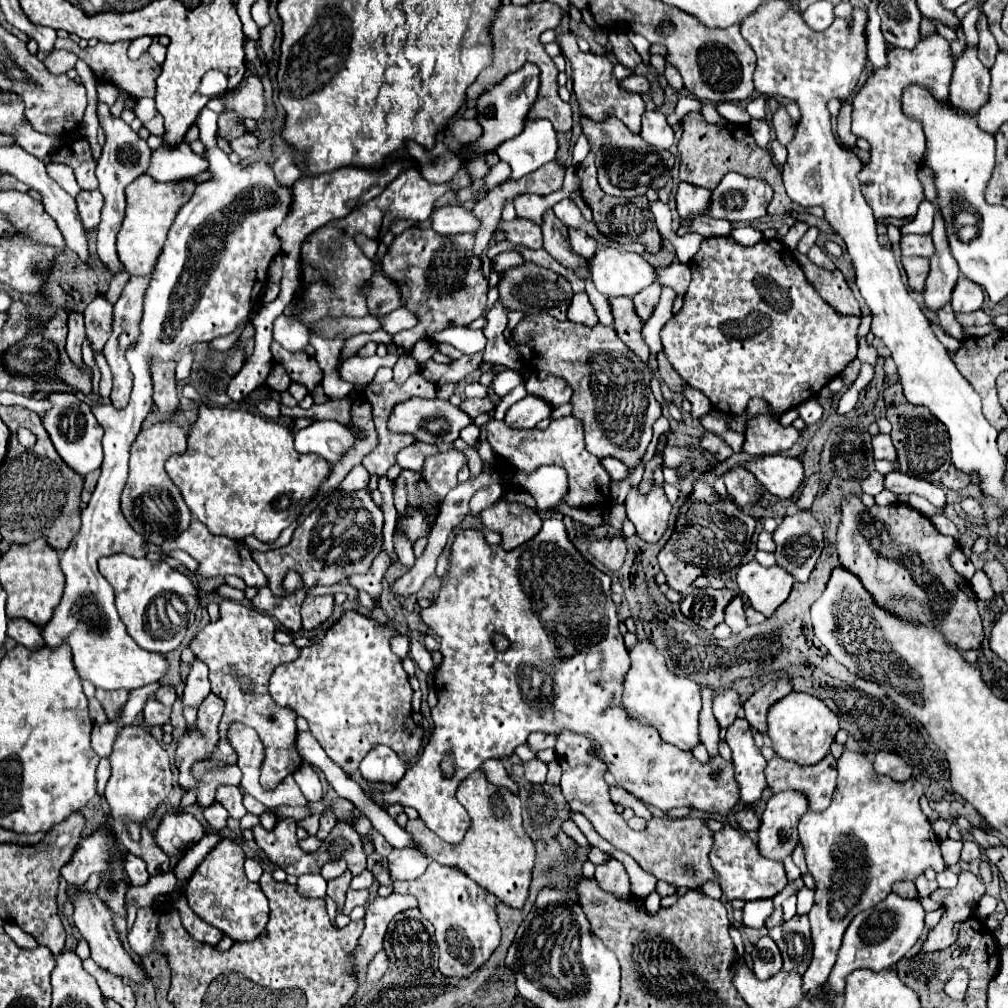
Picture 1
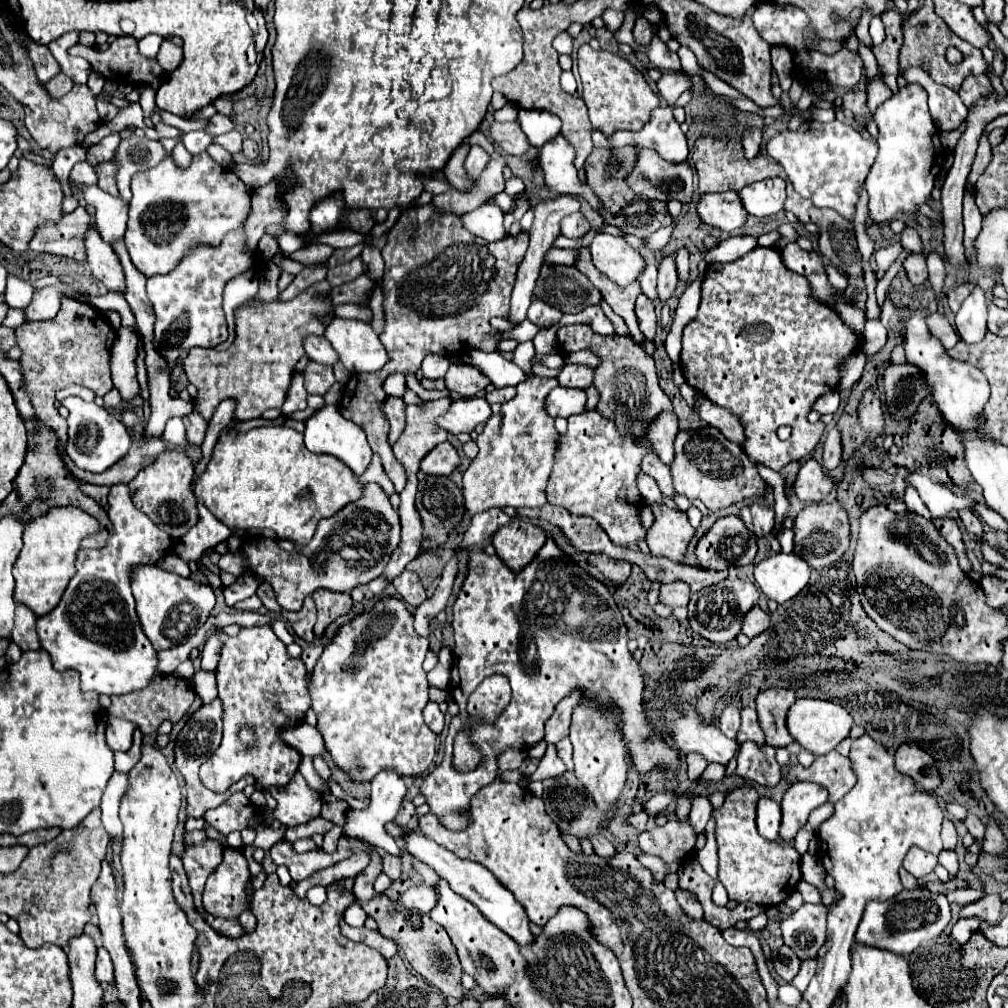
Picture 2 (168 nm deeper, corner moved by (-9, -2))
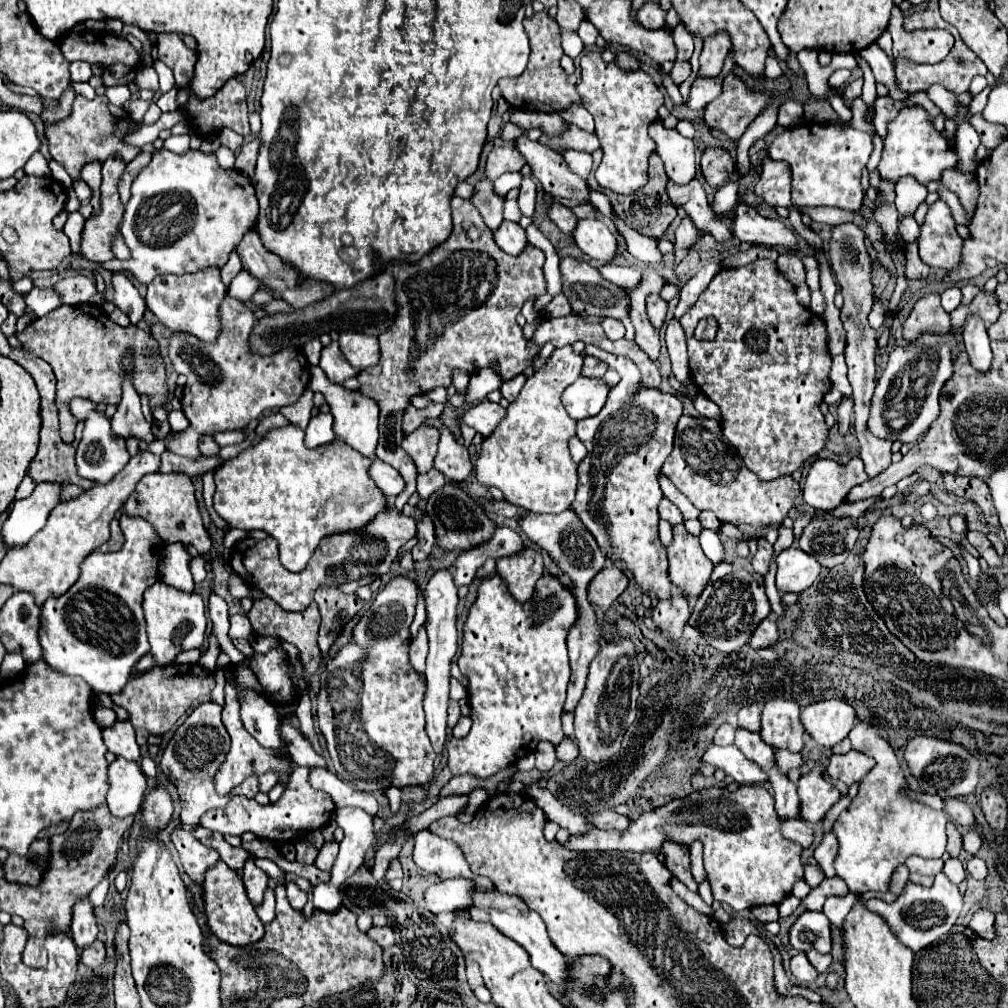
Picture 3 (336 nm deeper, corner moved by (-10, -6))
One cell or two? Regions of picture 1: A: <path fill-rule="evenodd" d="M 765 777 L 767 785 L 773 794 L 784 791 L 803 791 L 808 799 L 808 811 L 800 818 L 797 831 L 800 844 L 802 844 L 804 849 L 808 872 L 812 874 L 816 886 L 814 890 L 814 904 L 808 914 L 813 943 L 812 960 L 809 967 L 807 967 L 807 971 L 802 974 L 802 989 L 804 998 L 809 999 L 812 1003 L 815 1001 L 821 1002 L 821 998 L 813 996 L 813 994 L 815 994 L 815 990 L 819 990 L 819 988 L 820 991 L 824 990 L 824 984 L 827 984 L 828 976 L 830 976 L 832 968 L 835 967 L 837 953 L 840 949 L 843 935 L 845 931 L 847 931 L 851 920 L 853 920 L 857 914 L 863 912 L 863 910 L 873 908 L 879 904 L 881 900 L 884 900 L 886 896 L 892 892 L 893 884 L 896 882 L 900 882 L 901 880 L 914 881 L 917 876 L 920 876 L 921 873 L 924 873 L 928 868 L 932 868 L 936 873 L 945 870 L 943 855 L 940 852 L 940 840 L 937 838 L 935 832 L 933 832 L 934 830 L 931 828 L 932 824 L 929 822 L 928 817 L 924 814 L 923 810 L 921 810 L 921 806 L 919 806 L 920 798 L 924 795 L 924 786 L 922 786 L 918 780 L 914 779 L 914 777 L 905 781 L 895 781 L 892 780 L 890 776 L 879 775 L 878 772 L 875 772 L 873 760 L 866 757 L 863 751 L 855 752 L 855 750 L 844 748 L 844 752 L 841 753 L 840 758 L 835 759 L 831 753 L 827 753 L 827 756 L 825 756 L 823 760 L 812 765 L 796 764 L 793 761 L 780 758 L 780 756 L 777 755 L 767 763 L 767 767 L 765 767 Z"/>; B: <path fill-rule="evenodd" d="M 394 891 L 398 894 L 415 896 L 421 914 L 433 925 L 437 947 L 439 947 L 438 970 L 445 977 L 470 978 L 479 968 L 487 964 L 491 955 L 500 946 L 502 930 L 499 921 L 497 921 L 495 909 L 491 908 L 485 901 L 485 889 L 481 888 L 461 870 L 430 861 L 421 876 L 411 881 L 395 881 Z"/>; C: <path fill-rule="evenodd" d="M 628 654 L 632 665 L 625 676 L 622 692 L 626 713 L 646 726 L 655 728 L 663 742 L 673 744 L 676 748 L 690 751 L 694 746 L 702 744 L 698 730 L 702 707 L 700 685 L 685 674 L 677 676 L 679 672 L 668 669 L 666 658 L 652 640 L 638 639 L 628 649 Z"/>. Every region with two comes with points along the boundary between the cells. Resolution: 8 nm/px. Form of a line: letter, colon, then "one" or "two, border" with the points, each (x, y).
A: two, border (838, 759), (835, 789), (830, 803), (825, 809), (820, 811), (808, 811)
B: one
C: one

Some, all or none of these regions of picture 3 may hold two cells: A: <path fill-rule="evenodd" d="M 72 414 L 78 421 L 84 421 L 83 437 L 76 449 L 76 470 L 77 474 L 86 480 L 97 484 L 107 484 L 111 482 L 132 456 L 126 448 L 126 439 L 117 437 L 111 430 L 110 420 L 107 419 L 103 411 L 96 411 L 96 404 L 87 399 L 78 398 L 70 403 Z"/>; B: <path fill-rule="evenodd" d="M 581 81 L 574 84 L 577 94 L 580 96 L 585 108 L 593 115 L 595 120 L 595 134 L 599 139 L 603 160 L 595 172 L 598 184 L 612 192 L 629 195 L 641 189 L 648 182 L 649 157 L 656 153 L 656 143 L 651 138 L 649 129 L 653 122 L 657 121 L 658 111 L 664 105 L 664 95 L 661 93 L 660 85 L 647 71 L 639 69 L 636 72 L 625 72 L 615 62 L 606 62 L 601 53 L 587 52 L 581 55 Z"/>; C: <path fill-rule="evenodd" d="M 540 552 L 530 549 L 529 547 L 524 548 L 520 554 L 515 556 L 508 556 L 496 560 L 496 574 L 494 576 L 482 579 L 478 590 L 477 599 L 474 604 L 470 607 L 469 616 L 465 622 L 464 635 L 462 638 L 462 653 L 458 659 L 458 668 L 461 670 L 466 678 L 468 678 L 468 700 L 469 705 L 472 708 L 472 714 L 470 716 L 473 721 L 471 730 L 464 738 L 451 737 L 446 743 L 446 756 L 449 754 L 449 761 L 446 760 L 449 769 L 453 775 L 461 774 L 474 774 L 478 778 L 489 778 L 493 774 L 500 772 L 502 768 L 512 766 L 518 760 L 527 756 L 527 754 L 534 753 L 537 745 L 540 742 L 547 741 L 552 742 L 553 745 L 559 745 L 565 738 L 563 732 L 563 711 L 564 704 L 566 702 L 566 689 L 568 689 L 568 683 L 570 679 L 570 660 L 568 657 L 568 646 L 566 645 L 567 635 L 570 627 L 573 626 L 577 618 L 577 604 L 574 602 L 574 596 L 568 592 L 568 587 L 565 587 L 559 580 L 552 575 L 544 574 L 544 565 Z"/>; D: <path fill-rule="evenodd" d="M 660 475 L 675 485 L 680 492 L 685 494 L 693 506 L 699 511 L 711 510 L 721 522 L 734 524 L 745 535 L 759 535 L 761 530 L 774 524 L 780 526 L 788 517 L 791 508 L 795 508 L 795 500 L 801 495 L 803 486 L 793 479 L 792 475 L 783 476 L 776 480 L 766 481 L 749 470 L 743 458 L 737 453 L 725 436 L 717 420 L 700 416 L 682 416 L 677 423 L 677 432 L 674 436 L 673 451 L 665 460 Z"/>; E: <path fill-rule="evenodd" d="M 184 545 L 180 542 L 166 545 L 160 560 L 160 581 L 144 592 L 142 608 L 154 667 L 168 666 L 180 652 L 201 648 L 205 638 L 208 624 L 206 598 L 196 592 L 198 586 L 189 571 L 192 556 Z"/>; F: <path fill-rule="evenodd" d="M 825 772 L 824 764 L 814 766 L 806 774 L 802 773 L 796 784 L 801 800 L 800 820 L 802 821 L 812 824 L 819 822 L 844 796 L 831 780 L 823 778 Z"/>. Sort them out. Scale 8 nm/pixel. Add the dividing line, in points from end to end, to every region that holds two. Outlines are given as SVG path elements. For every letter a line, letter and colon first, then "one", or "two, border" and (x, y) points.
A: one
B: one
C: two, border (496, 572), (508, 592), (520, 603), (530, 600), (536, 581), (543, 573)
D: one
E: two, border (160, 581), (162, 580), (187, 592), (195, 591)
F: one

